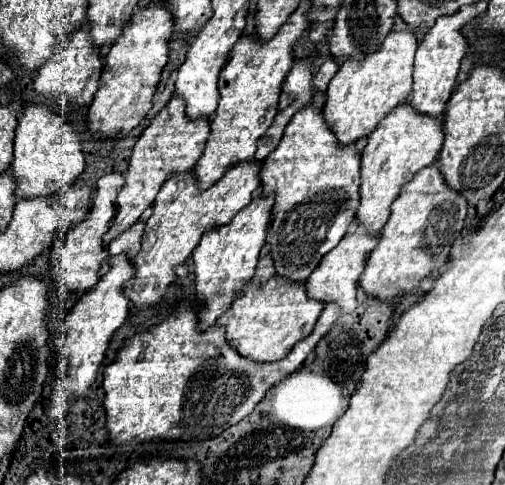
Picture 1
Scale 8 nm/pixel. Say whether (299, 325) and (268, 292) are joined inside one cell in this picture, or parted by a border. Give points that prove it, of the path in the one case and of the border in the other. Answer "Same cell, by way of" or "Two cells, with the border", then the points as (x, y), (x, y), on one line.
Same cell, by way of (295, 324), (293, 312), (272, 310)

